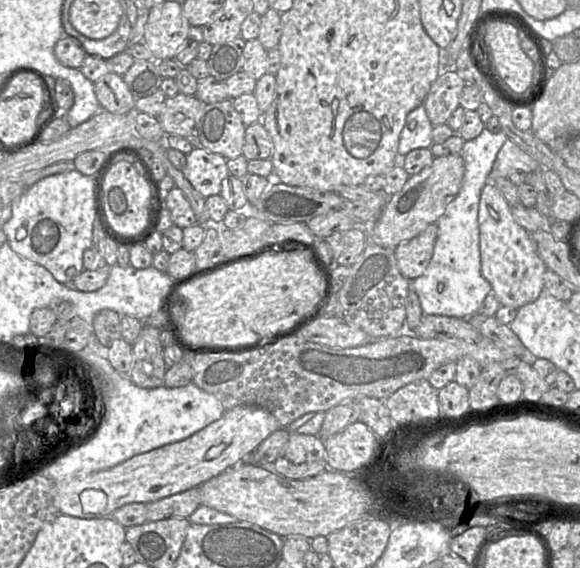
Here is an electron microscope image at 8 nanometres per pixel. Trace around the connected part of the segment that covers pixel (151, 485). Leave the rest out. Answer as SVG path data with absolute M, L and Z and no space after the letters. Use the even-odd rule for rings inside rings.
M237 406L226 410L223 416L196 432L192 436L175 443L170 443L149 452L136 455L123 463L107 470L89 474L76 479L64 479L54 483L54 506L62 515L82 519L111 516L112 513L130 503L150 503L171 495L198 487L242 463L252 456L252 452L273 432L280 429L277 419L267 410L257 406Z

